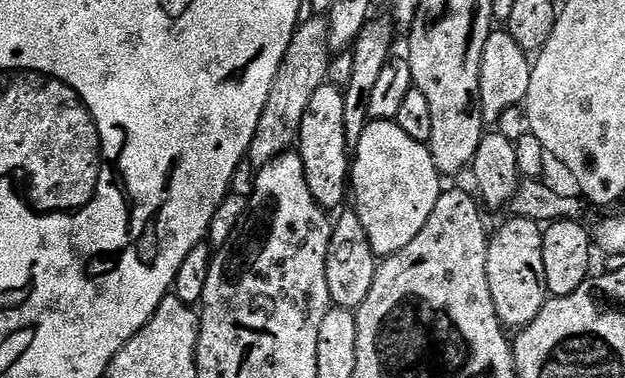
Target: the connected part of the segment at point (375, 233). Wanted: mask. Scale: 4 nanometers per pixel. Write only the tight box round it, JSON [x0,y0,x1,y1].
[350,120,442,259]

